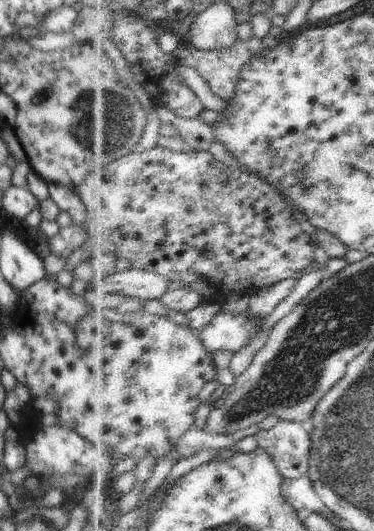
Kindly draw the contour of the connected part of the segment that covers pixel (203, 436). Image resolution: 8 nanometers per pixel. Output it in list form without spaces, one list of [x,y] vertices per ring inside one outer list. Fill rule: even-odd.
[[[193,428],[181,438],[181,442],[175,446],[181,459],[197,453],[201,448],[230,449],[235,445],[233,436],[212,433],[207,430]]]

